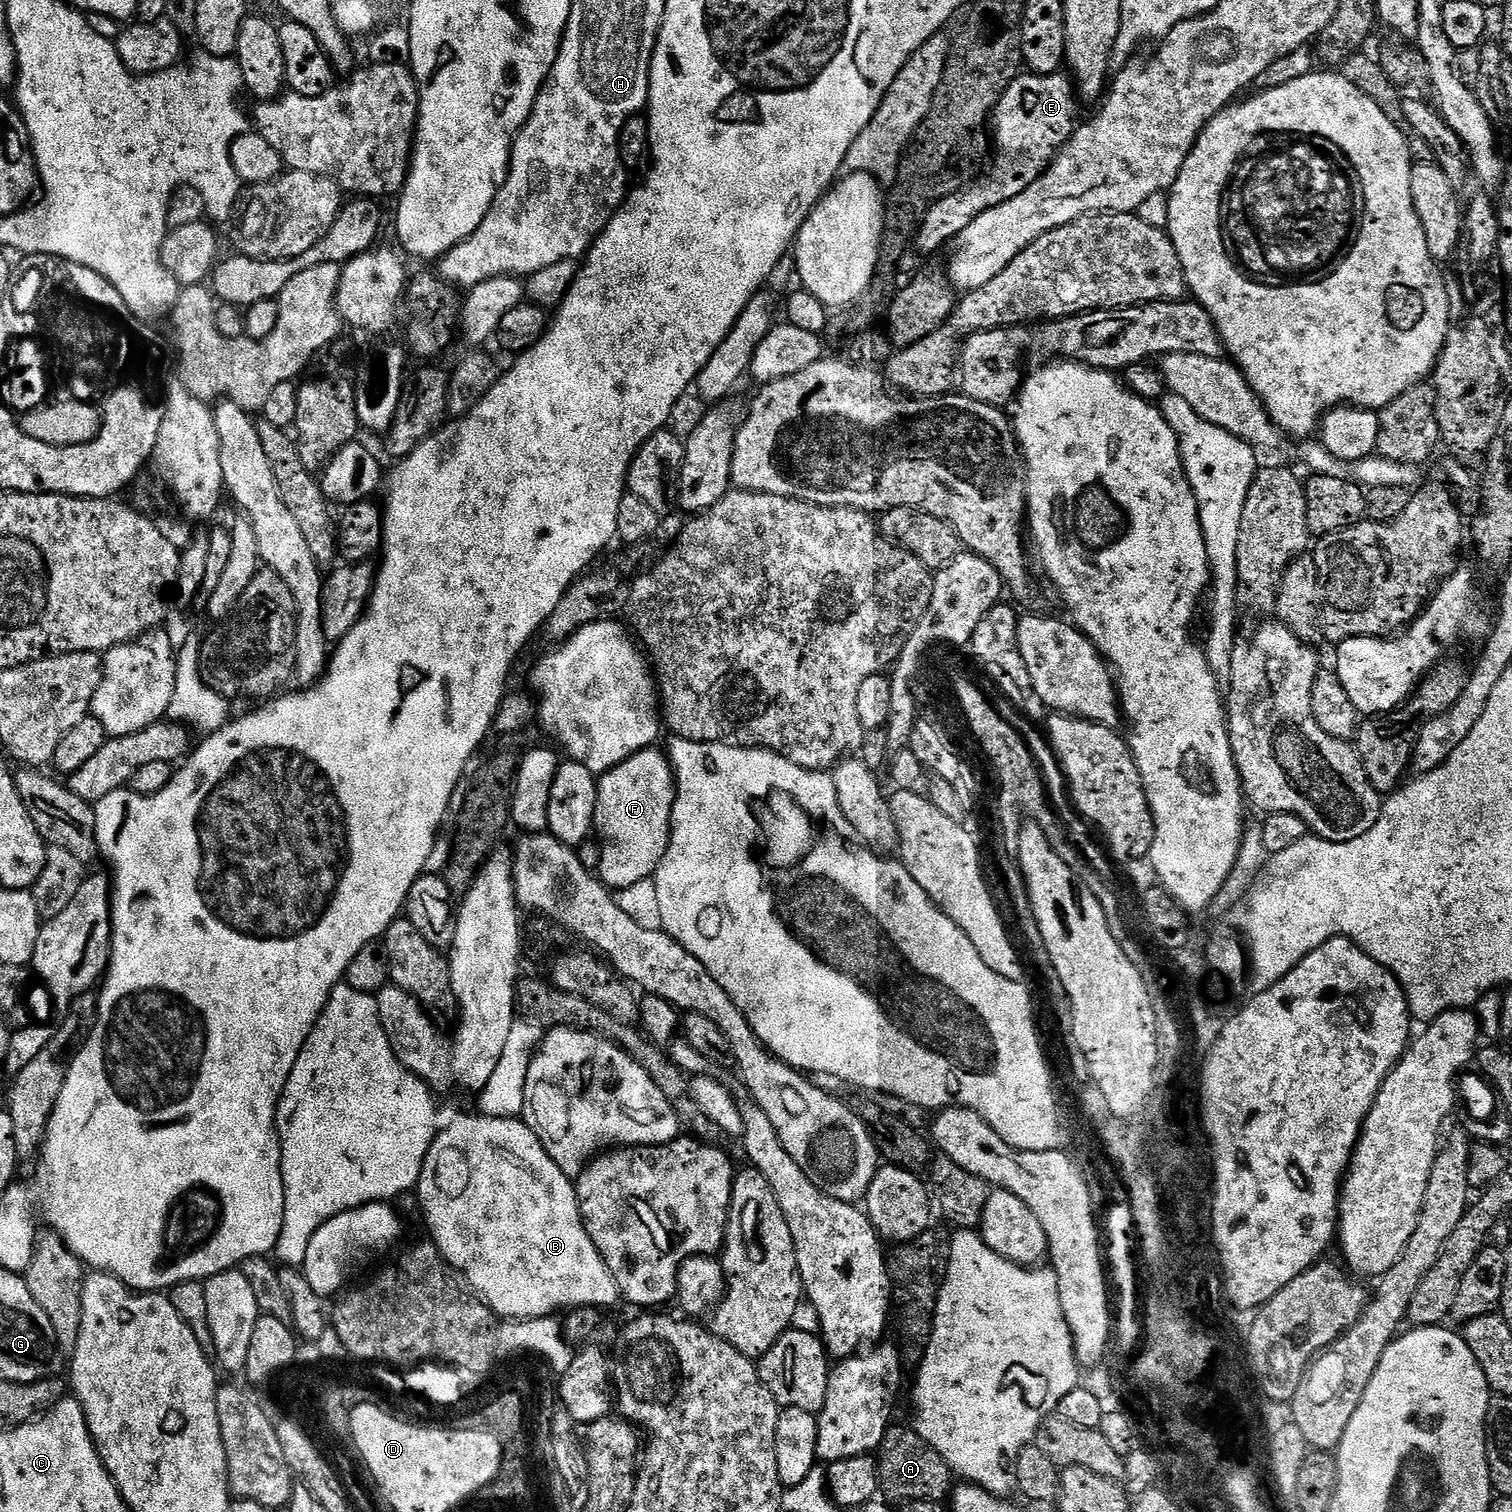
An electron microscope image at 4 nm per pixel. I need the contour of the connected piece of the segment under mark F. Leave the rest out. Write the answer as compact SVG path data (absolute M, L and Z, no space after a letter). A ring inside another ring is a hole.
M642 749L599 777L594 821L595 835L601 836L598 878L609 890L651 881L668 849L676 777L672 761L658 749Z

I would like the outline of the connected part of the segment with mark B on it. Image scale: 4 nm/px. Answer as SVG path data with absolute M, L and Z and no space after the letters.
M460 1116L448 1125L441 1127L436 1134L436 1141L430 1146L426 1154L426 1162L422 1166L418 1193L420 1204L424 1207L424 1220L432 1231L431 1243L436 1245L441 1256L468 1281L468 1287L496 1313L497 1317L507 1318L509 1321L534 1320L544 1317L555 1317L558 1312L575 1310L578 1308L612 1308L621 1303L622 1297L618 1290L618 1282L614 1282L614 1274L610 1274L610 1266L598 1254L590 1234L586 1234L586 1226L580 1217L580 1203L576 1197L575 1183L562 1170L558 1170L556 1163L546 1154L542 1142L532 1129L520 1118L506 1116Z

